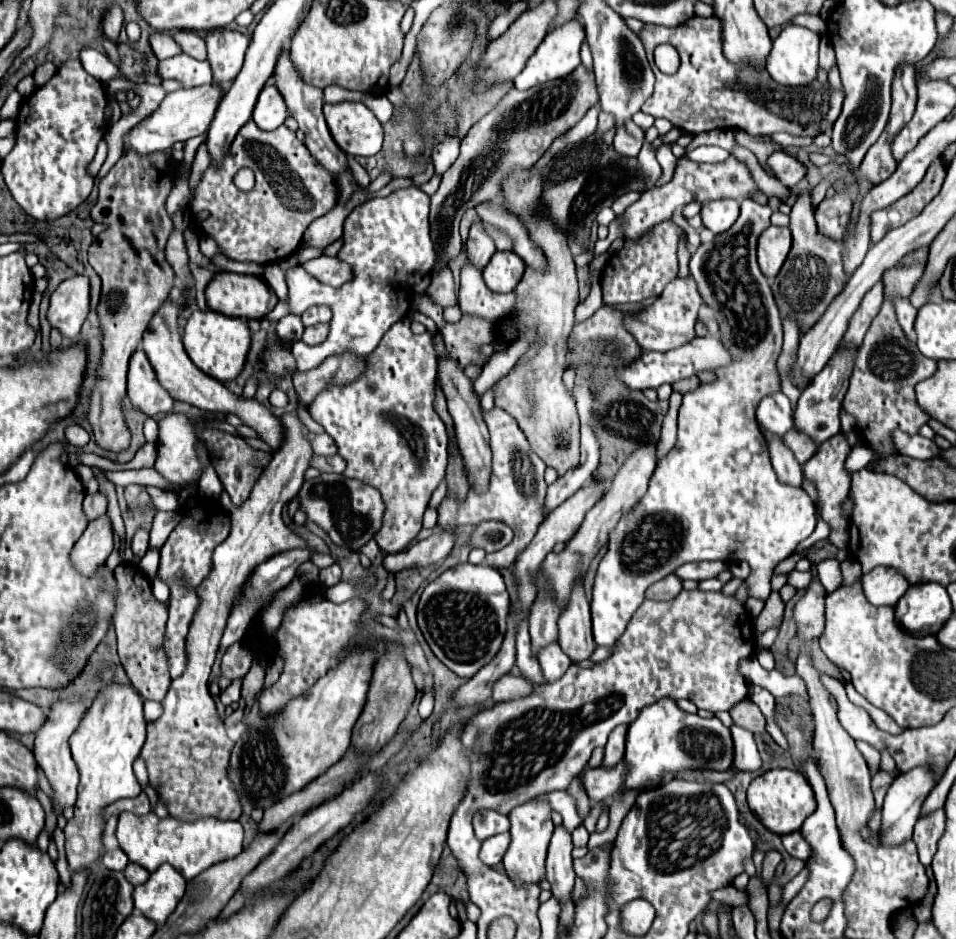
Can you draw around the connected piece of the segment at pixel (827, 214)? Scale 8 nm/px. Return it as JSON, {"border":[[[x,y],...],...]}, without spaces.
{"border":[[[836,194],[834,198],[822,200],[816,208],[818,232],[828,240],[842,240],[852,216],[852,200],[846,194]]]}

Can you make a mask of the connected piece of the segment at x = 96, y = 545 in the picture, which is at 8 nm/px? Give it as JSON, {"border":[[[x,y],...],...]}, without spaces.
{"border":[[[104,514],[98,520],[88,522],[88,528],[82,532],[82,538],[72,548],[72,564],[78,568],[78,572],[84,572],[84,576],[94,576],[98,564],[104,564],[112,550],[112,522]]]}

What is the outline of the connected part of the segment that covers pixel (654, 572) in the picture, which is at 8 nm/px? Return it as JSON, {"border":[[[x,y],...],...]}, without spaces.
{"border":[[[742,202],[740,216],[728,232],[718,234],[712,242],[700,244],[690,260],[690,274],[702,292],[704,302],[716,310],[716,320],[722,332],[722,344],[730,350],[736,362],[716,372],[712,384],[700,384],[694,392],[686,392],[678,414],[676,446],[658,462],[650,478],[646,496],[624,512],[616,528],[610,532],[608,552],[600,560],[594,578],[590,602],[592,636],[596,646],[612,646],[626,630],[632,614],[644,602],[644,592],[650,584],[676,572],[686,562],[700,560],[746,560],[752,568],[746,578],[748,596],[768,600],[770,578],[778,562],[788,558],[796,546],[806,540],[816,526],[814,502],[802,488],[792,488],[776,478],[770,464],[766,442],[756,422],[756,406],[762,396],[780,390],[776,376],[776,360],[782,352],[782,318],[774,302],[766,276],[756,262],[756,240],[770,226],[772,210],[758,202]]]}

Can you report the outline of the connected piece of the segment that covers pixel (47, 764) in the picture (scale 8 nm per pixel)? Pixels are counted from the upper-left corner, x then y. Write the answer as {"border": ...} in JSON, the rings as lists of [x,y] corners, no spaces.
{"border":[[[68,698],[68,700],[60,700],[50,708],[48,714],[48,724],[44,724],[38,732],[36,732],[36,742],[34,742],[34,756],[38,766],[44,770],[52,790],[54,790],[54,798],[52,798],[52,810],[58,816],[66,806],[74,806],[76,802],[76,786],[78,786],[78,770],[74,768],[74,760],[70,756],[70,748],[68,748],[68,738],[72,736],[74,728],[78,728],[84,712],[88,708],[88,702],[78,700],[78,698]]]}

